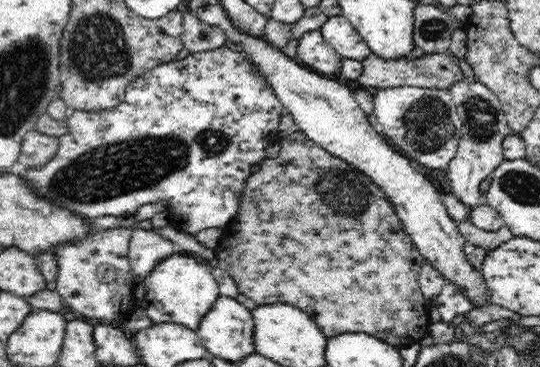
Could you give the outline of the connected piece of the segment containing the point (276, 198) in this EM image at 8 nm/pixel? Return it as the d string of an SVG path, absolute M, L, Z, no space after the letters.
M303 131L293 133L283 139L279 138L281 151L277 158L266 158L254 168L251 176L245 182L245 192L242 196L237 216L231 223L223 228L224 234L218 245L214 248L214 256L218 259L218 266L229 273L230 278L236 282L241 295L245 295L257 305L273 303L292 304L307 312L313 320L320 325L320 329L327 338L343 333L366 332L371 336L384 340L387 344L397 347L406 347L421 341L430 334L429 318L430 303L418 286L421 267L426 263L413 241L408 236L402 221L393 209L392 202L381 188L373 183L363 172L351 164L332 156L319 144L313 143Z

